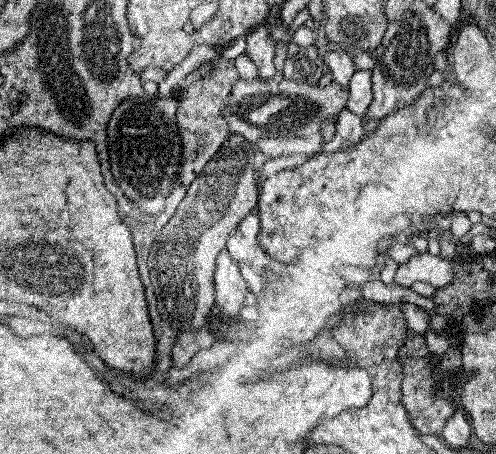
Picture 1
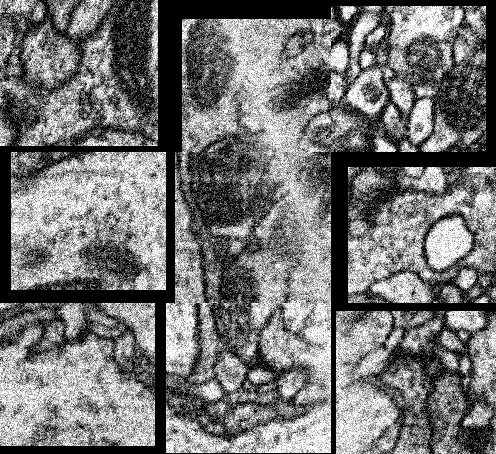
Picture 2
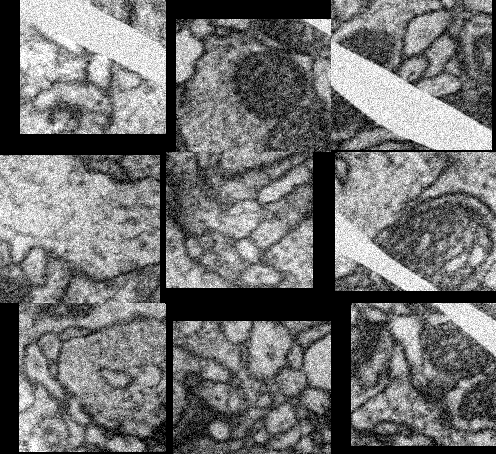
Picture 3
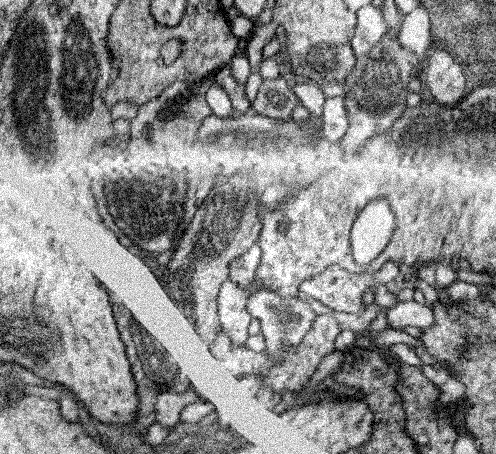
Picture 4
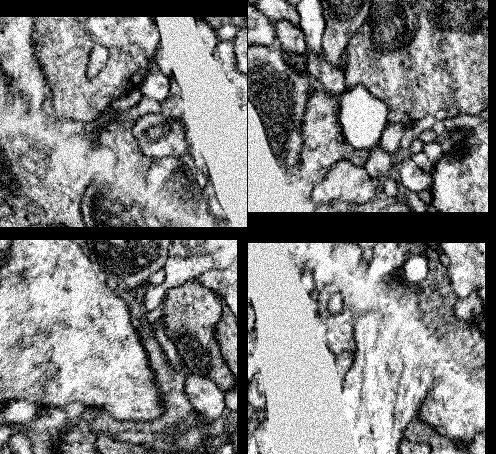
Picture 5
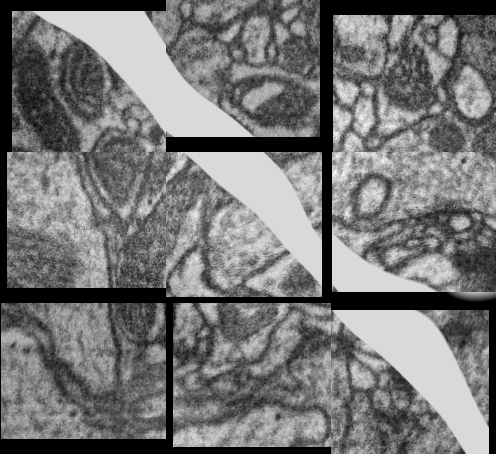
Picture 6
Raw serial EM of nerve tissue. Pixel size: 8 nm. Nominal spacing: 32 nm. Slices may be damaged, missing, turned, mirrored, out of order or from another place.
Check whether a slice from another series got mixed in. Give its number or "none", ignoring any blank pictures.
none

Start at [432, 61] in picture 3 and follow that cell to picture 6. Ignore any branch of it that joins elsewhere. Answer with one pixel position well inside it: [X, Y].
[346, 88]

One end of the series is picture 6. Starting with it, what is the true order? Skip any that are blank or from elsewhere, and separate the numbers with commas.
6, 1, 4, 2, 5, 3

